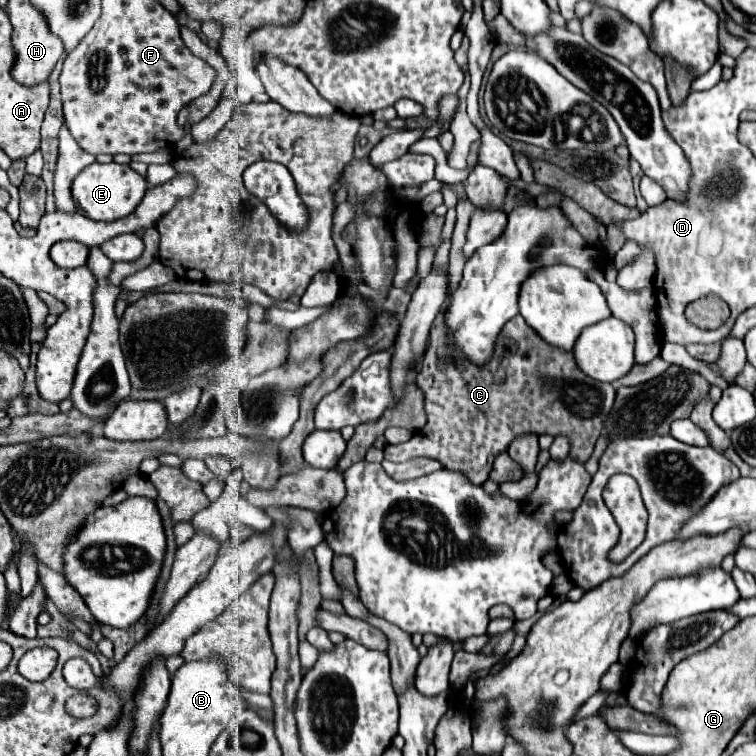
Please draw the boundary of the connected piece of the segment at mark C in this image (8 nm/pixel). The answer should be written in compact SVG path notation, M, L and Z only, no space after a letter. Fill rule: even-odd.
M446 311L436 317L430 329L428 349L416 375L416 385L424 393L428 423L406 443L386 445L384 459L404 463L416 457L428 457L440 461L448 471L462 473L472 485L482 485L492 471L496 455L508 451L510 443L526 433L564 435L570 439L570 457L586 463L616 395L610 383L584 375L572 351L550 347L526 325L522 315L516 315L502 327L488 363L470 363L452 345ZM448 355L452 361L446 361Z

